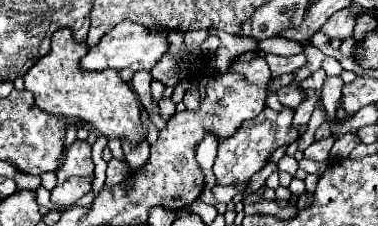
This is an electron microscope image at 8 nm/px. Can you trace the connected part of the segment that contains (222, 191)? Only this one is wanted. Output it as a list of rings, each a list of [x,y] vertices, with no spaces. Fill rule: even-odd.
[[[243,184],[243,186],[213,186],[213,196],[215,196],[215,200],[217,202],[221,202],[221,204],[227,204],[227,202],[231,202],[231,198],[235,196],[235,194],[239,194],[243,188],[245,188],[247,184]]]

